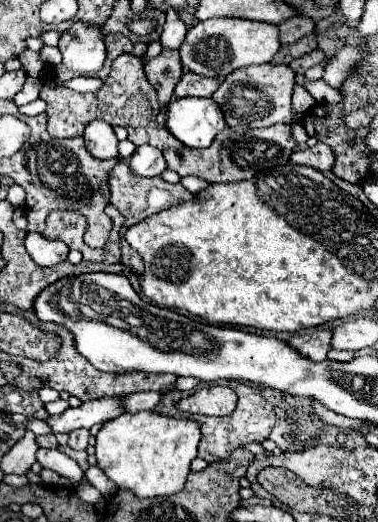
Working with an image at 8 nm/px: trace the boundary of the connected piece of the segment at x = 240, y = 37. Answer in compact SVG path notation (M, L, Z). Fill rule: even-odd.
M207 19L199 21L185 35L183 45L179 47L181 63L187 71L197 75L223 79L231 71L249 65L269 63L273 55L279 51L281 43L277 39L277 27L261 21L245 21L245 19Z

